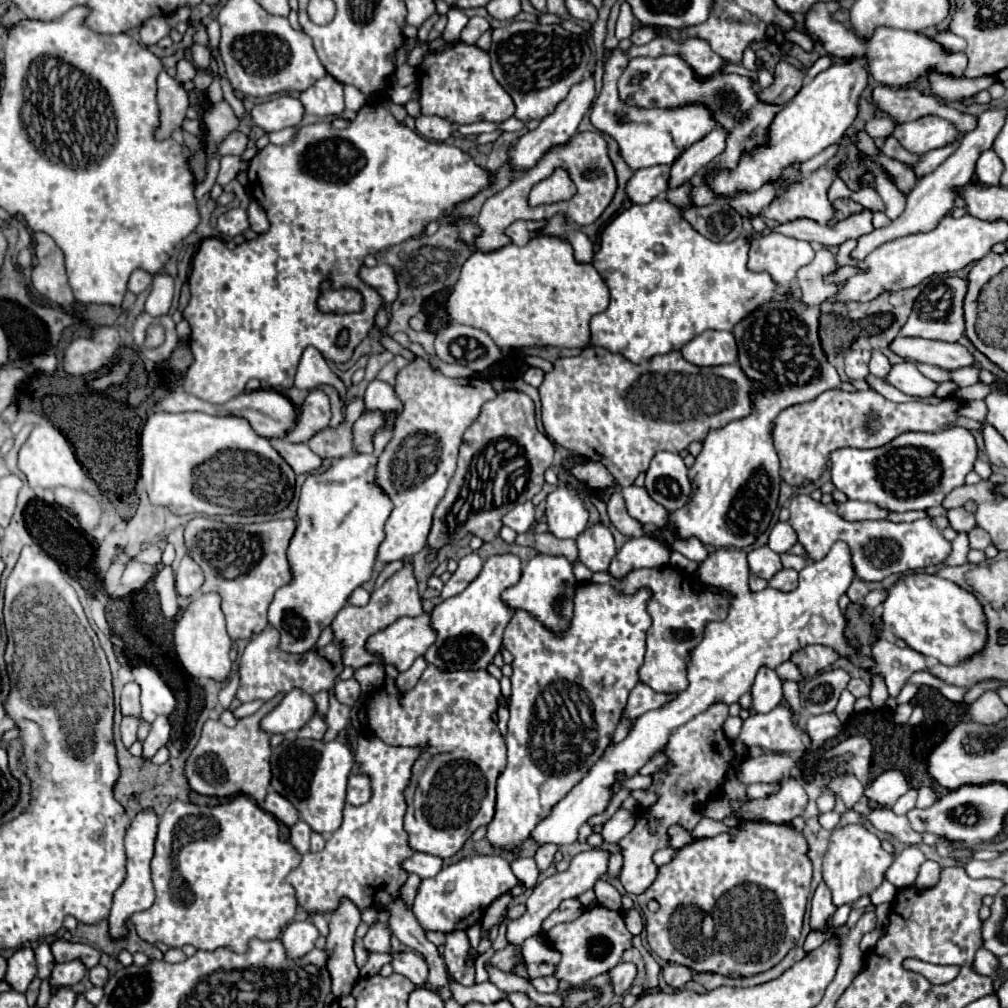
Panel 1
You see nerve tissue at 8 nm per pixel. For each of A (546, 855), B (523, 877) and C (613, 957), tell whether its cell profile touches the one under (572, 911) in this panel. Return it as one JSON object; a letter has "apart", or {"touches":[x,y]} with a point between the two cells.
{"A":"apart","B":"apart","C":{"touches":[565,921]}}

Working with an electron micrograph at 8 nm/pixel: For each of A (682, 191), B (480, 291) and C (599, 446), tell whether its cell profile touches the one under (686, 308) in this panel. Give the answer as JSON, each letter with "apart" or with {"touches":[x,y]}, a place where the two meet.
{"A":{"touches":[671,204]},"B":{"touches":[608,301]},"C":{"touches":[630,359]}}

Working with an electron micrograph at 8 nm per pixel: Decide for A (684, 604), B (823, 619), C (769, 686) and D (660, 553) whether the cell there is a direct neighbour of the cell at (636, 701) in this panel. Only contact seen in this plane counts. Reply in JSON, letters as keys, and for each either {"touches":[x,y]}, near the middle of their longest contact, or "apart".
{"A":{"touches":[654,689]},"B":{"touches":[654,708]},"C":"apart","D":"apart"}

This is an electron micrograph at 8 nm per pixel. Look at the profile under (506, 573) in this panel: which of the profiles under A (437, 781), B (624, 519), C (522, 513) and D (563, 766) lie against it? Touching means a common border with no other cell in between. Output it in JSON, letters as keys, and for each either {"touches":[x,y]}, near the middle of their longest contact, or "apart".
{"A":{"touches":[455,668]},"B":"apart","C":"apart","D":{"touches":[505,628]}}

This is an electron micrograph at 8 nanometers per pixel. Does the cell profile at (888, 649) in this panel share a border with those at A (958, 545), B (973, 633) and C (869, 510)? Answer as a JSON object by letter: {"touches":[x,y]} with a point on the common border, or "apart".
{"A":"apart","B":{"touches":[918,651]},"C":"apart"}

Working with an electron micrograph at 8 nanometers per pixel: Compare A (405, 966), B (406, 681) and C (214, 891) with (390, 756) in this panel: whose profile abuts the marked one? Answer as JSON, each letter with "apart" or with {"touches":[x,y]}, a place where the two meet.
{"A":{"touches":[427,969]},"B":"apart","C":{"touches":[291,883]}}

